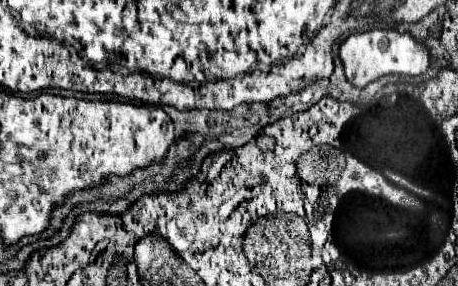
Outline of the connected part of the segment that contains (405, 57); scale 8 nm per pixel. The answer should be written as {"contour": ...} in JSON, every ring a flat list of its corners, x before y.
{"contour":[[372,29,366,33,354,33,340,45,340,59,344,63,346,79,356,87,366,87,370,81,388,75,388,73,402,73,402,75,422,75,428,71,430,49,424,41,418,41,408,31,400,33,398,29]]}

